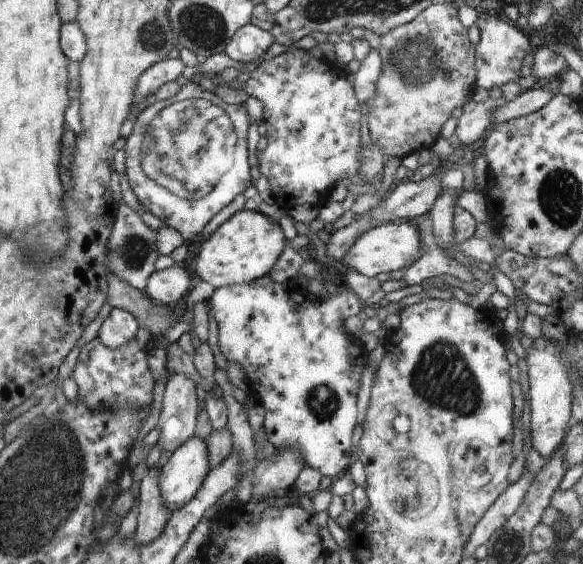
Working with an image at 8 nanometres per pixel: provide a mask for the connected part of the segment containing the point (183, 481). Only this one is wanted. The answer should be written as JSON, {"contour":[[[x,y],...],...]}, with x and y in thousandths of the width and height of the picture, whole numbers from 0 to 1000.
{"contour":[[[329,773],[295,801],[273,846],[290,910],[312,901],[338,876],[360,833],[352,778]]]}

